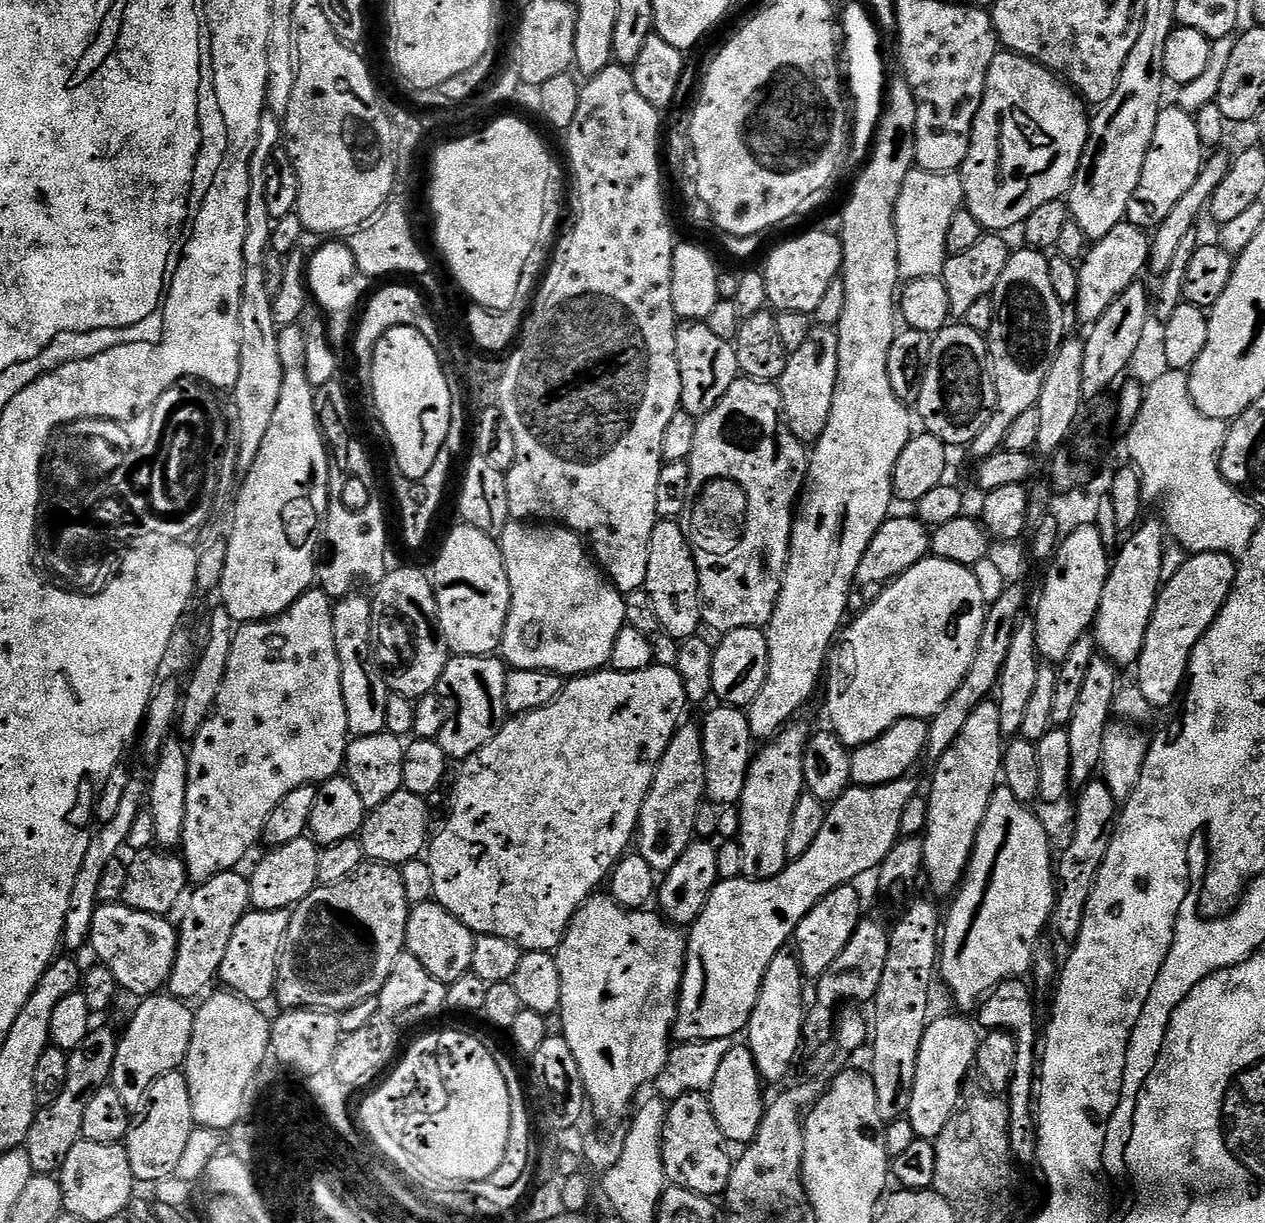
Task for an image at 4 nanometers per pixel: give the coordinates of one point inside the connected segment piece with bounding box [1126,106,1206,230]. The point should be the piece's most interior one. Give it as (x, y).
(1172, 165)

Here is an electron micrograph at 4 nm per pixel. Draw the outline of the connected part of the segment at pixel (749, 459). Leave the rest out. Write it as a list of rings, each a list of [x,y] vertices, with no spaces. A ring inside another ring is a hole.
[[[737,378],[734,382],[734,386],[730,386],[730,390],[726,390],[726,395],[722,398],[722,402],[718,402],[718,406],[714,406],[714,410],[710,410],[710,414],[699,417],[696,425],[696,433],[694,434],[694,450],[688,455],[686,461],[688,469],[690,470],[690,490],[693,495],[692,499],[688,501],[688,511],[686,513],[686,521],[688,520],[688,524],[686,523],[686,531],[688,534],[688,542],[696,551],[700,599],[704,603],[702,608],[702,620],[707,627],[709,624],[709,626],[716,631],[716,634],[723,634],[730,630],[738,630],[739,628],[764,628],[772,621],[772,615],[774,614],[776,603],[780,597],[782,578],[784,577],[784,571],[788,565],[788,547],[792,541],[794,513],[797,511],[798,501],[801,499],[802,493],[806,488],[809,459],[809,449],[801,440],[794,438],[794,434],[789,430],[788,424],[784,420],[782,398],[780,397],[779,387],[777,387],[775,383],[767,380]],[[715,480],[729,480],[730,483],[737,484],[737,486],[744,491],[744,496],[732,496],[725,504],[718,505],[716,512],[704,512],[704,500],[700,495],[702,495]]]

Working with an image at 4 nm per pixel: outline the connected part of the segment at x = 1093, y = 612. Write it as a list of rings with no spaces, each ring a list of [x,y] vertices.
[[[1082,526],[1061,539],[1060,549],[1047,565],[1044,589],[1034,614],[1037,650],[1045,661],[1063,662],[1070,650],[1074,650],[1074,644],[1093,631],[1109,567],[1110,550],[1103,544],[1095,526]]]

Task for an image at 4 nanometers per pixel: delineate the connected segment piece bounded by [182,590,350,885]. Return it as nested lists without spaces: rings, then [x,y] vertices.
[[[319,590],[305,592],[298,602],[294,602],[281,616],[273,620],[257,620],[254,624],[246,624],[235,629],[230,646],[229,661],[226,662],[226,674],[218,691],[216,704],[211,715],[198,730],[197,736],[190,741],[188,753],[188,785],[186,786],[186,826],[184,827],[184,842],[182,859],[188,879],[193,885],[206,882],[223,872],[231,872],[241,867],[244,855],[263,837],[266,818],[290,794],[290,790],[298,790],[304,784],[319,786],[324,781],[341,775],[344,759],[348,753],[350,733],[346,722],[346,702],[342,698],[342,670],[338,650],[334,646],[334,622],[332,621],[333,597]]]

